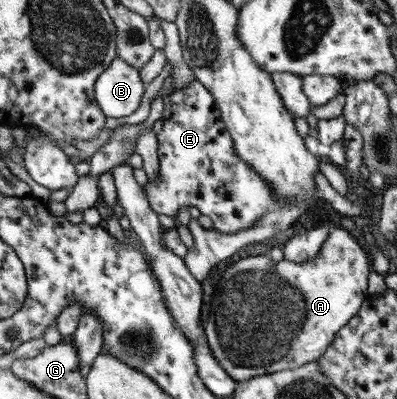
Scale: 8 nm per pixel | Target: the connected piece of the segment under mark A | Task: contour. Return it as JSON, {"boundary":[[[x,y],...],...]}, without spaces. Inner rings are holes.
{"boundary":[[[335,224],[312,261],[296,263],[284,258],[276,263],[256,256],[226,267],[205,327],[210,348],[220,366],[238,382],[245,382],[263,374],[296,370],[318,360],[335,342],[340,328],[364,305],[366,274],[370,272],[368,258],[370,254],[366,254],[346,230]]]}

